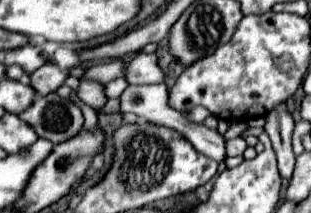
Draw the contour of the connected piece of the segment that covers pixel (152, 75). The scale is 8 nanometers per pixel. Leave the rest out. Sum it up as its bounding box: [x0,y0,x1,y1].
[126,52,164,84]

